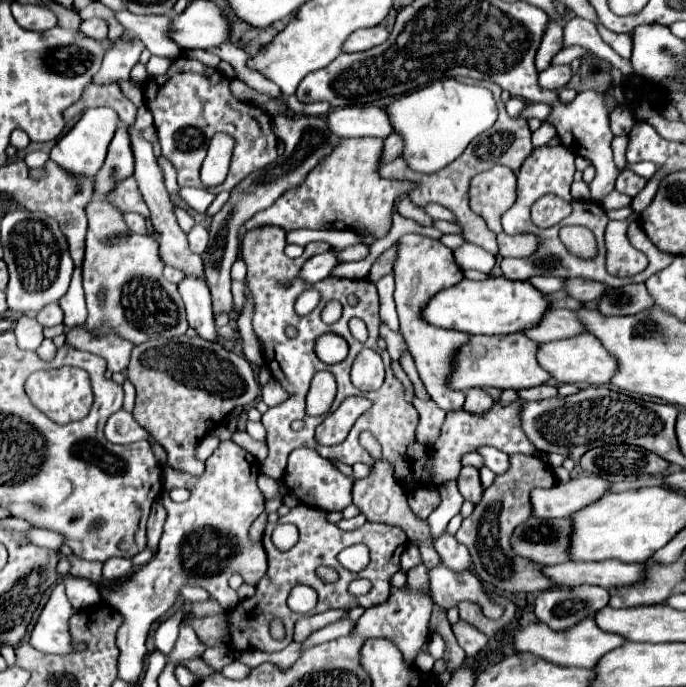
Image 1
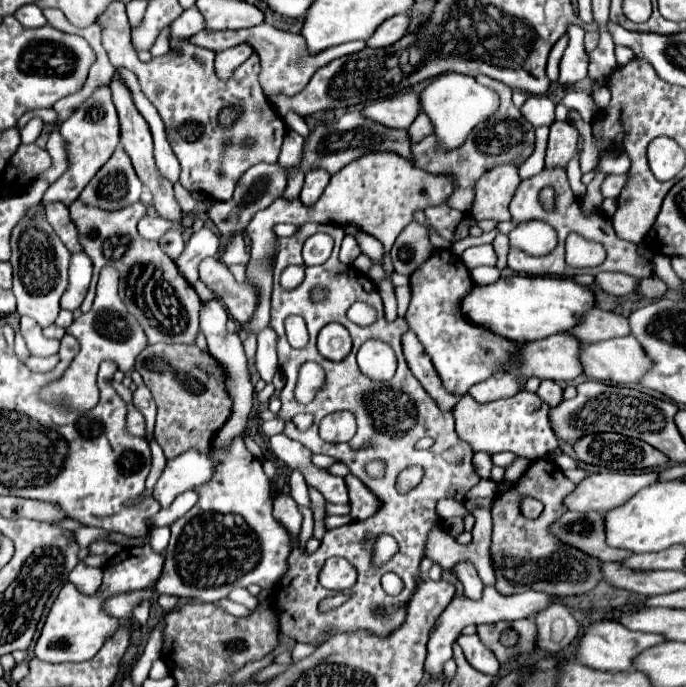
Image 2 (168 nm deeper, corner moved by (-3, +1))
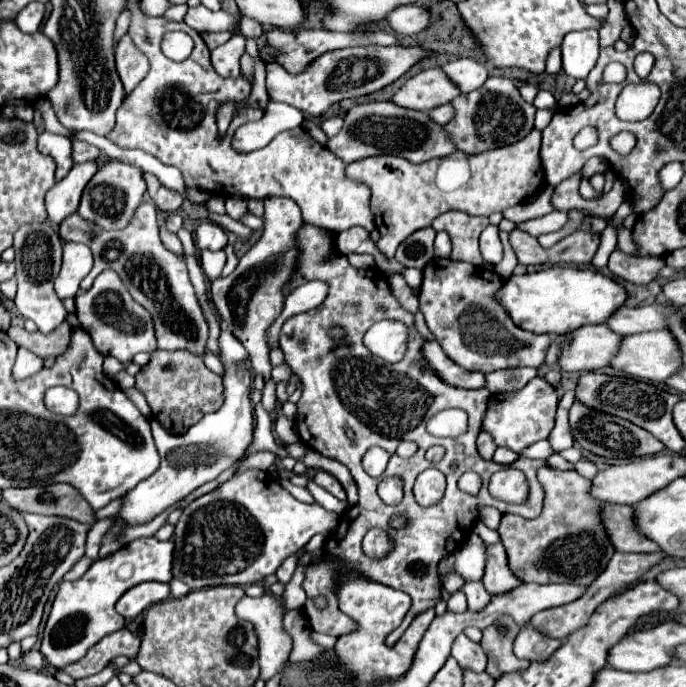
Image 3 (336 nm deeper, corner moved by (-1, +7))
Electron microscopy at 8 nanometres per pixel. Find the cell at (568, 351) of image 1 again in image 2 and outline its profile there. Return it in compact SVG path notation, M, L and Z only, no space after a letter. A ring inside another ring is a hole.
M634 336L584 344L578 358L586 378L610 384L634 384L650 368Z

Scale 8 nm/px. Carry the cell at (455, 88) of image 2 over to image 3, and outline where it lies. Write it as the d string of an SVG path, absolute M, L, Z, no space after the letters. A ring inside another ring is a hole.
M458 58L452 60L448 64L442 66L444 72L448 72L448 76L460 86L462 94L468 94L476 88L480 88L484 84L484 80L488 78L488 70L484 66L484 62L480 62L478 58Z

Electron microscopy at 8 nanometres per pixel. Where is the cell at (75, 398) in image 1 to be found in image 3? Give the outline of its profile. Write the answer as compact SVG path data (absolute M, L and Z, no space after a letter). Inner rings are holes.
M102 272L90 290L80 292L76 296L76 314L80 318L82 328L92 336L94 346L104 356L114 356L120 362L128 364L138 352L154 352L156 346L156 330L150 312L132 300L128 288L122 284L116 272Z

